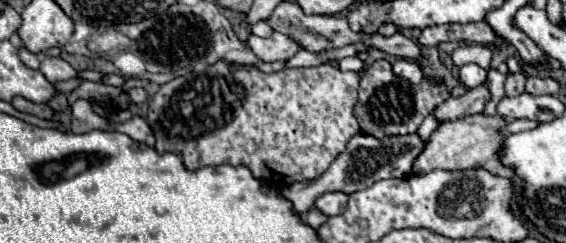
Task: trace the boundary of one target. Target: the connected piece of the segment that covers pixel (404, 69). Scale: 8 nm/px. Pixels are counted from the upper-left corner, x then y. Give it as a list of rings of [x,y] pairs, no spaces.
[[[397,59],[395,63],[393,63],[393,73],[397,75],[397,77],[401,77],[401,79],[407,79],[409,83],[421,83],[421,79],[423,79],[423,71],[421,71],[421,67],[417,65],[417,63],[413,63],[413,61],[407,61],[407,59]]]

